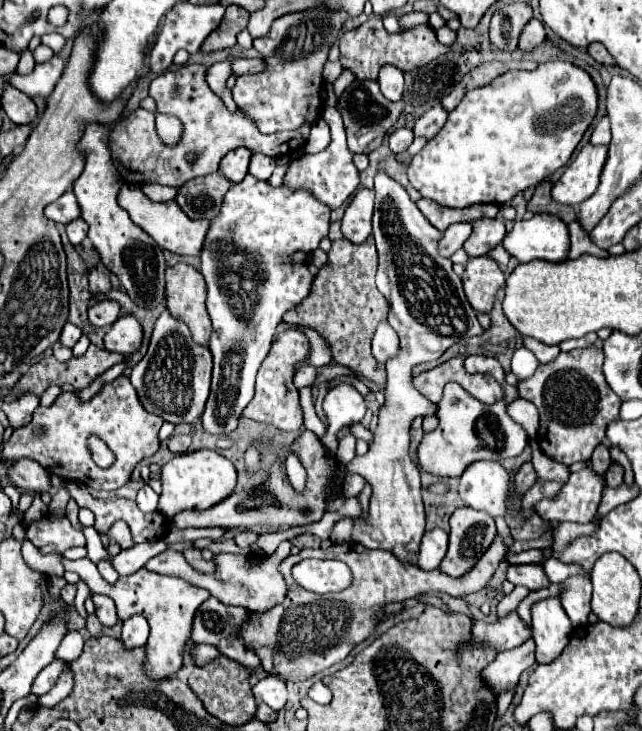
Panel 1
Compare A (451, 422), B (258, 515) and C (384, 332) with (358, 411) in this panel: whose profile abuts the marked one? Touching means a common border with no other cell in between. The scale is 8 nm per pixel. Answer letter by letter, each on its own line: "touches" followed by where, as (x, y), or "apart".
A: apart
B: touches (325, 448)
C: apart

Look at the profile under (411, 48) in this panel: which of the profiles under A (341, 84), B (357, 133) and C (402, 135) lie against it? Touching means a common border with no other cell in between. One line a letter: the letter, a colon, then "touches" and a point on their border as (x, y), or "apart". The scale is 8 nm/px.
A: touches (351, 73)
B: touches (366, 79)
C: apart

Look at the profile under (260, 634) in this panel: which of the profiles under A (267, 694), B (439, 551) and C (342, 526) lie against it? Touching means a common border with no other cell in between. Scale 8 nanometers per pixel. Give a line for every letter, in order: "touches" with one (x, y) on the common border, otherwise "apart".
A: touches (276, 676)
B: touches (426, 569)
C: touches (341, 542)

